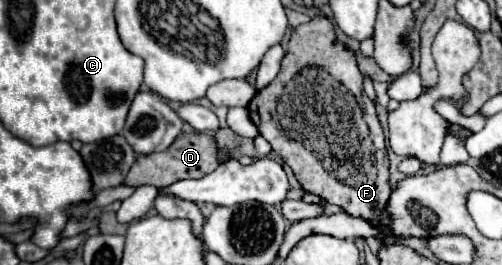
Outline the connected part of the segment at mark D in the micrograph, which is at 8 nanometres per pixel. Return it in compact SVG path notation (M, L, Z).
M180 132L168 150L138 156L132 170L128 172L126 184L132 188L144 186L144 184L152 184L152 186L160 188L160 186L168 186L180 178L202 178L204 174L212 172L218 166L220 166L220 158L218 158L218 144L216 144L214 136L210 136L206 132L202 132L202 134L200 132L186 132L186 134Z

